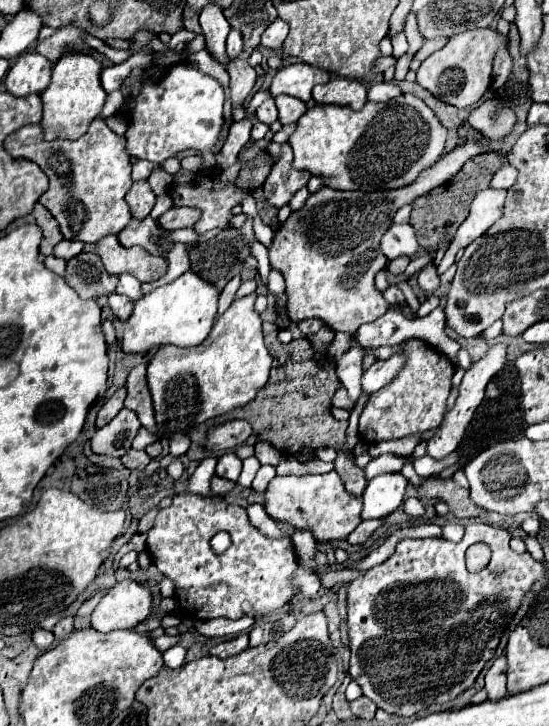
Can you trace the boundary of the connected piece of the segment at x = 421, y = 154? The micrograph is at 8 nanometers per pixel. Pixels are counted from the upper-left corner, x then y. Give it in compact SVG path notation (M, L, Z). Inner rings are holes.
M401 95L387 103L367 101L361 111L339 105L315 105L297 121L297 129L289 137L289 145L295 155L293 167L309 171L331 189L387 191L407 187L421 171L425 171L425 167L437 163L437 159L443 155L445 139L447 129L437 121L435 113L423 101L415 95Z

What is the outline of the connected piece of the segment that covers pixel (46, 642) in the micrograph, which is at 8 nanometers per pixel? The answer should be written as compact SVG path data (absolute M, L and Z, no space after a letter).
M37 629L37 631L33 633L33 645L35 645L35 647L39 647L41 651L49 649L49 647L53 645L53 641L55 641L55 637L53 637L53 633L51 633L51 631Z

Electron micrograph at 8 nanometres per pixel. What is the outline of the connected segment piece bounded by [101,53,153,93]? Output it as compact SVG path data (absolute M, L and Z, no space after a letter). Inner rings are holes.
M135 53L135 55L131 55L125 63L105 67L105 69L101 71L103 89L105 89L107 93L119 91L119 89L121 89L121 83L129 77L129 73L131 73L135 67L143 67L143 63L151 63L151 61L153 61L153 53Z

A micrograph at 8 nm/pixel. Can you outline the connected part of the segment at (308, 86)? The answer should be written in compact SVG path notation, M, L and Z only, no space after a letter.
M291 63L277 71L271 81L271 93L275 95L291 95L301 101L311 99L311 91L319 83L329 83L331 73L325 69L317 69L305 63Z

